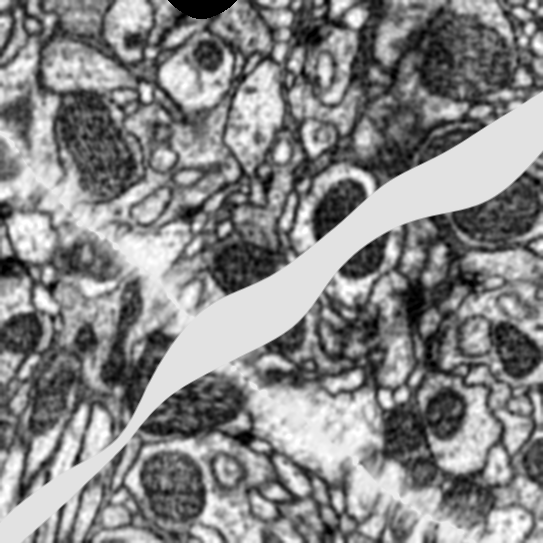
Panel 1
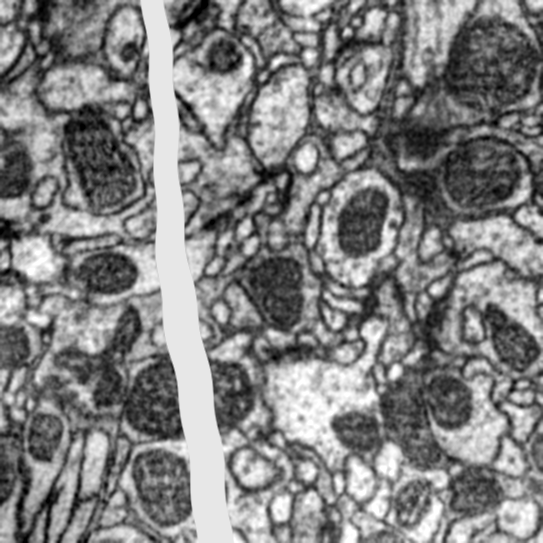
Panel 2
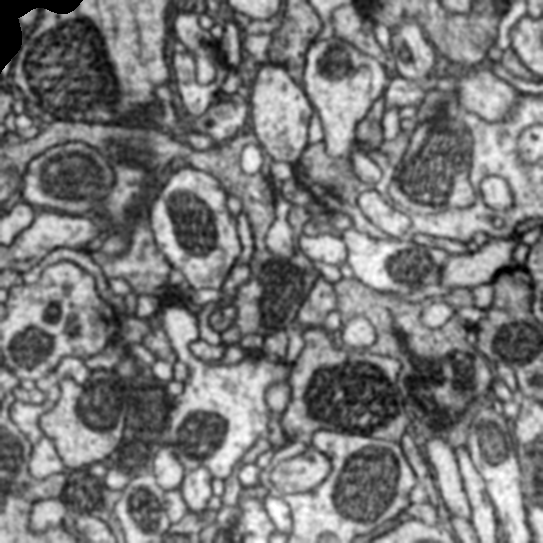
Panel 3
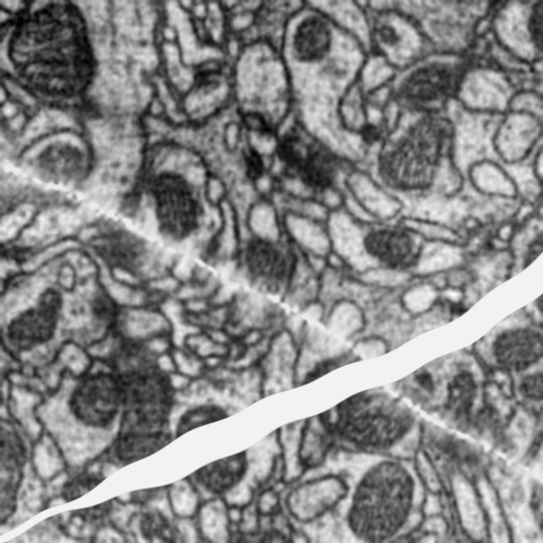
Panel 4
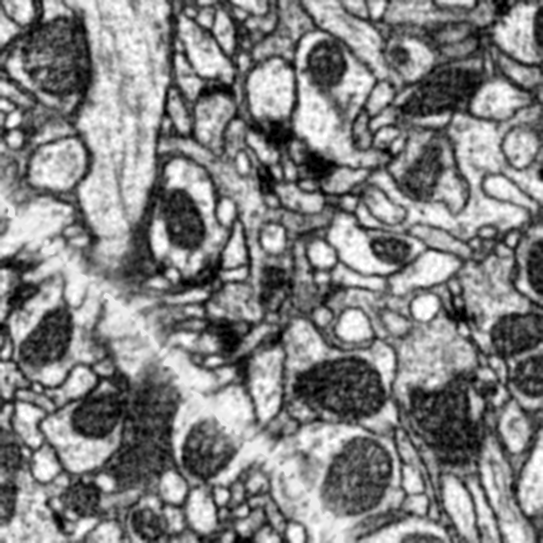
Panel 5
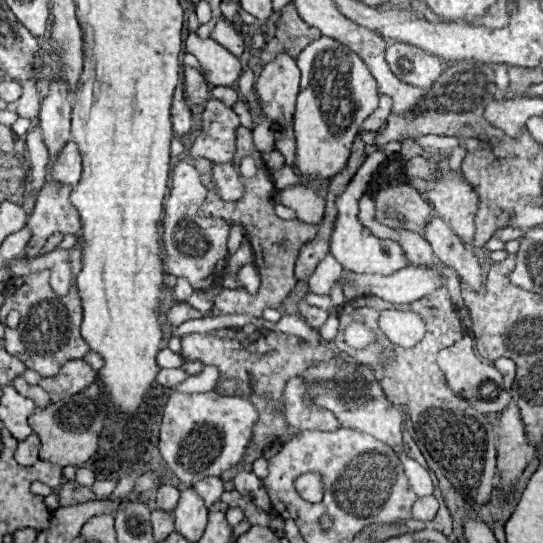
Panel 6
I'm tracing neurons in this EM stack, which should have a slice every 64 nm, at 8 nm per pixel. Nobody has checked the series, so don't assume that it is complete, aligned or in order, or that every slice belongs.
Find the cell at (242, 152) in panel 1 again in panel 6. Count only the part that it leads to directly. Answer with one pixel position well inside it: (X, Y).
(277, 87)

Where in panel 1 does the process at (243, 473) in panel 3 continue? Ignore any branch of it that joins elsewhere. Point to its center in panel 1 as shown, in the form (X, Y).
(294, 481)

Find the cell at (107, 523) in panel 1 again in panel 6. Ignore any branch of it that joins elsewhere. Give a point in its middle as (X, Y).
(427, 507)

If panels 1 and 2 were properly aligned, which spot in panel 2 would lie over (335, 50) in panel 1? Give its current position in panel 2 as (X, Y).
(369, 64)

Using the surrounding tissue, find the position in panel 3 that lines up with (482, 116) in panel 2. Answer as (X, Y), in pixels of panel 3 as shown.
(76, 118)

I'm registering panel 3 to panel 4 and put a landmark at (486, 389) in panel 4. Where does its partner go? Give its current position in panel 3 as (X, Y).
(489, 384)

